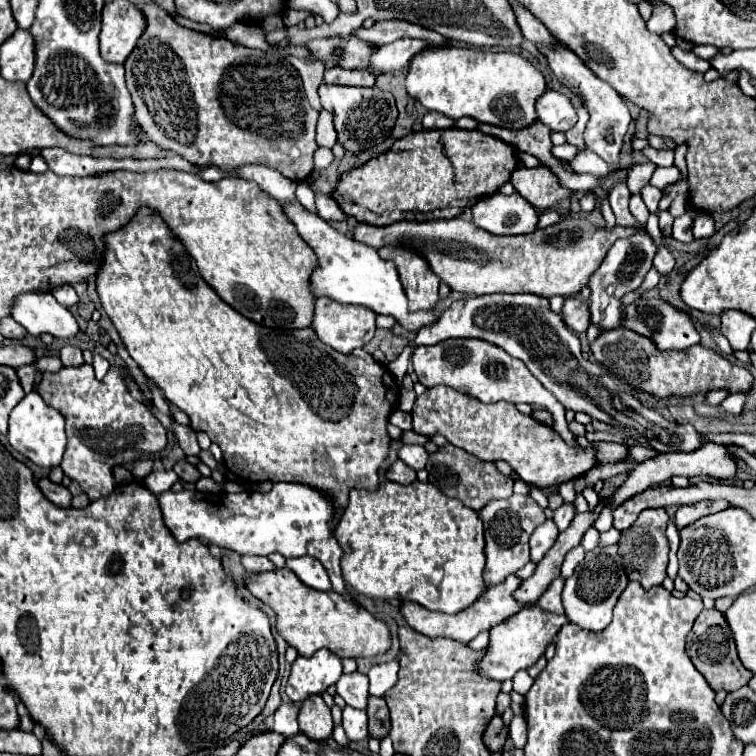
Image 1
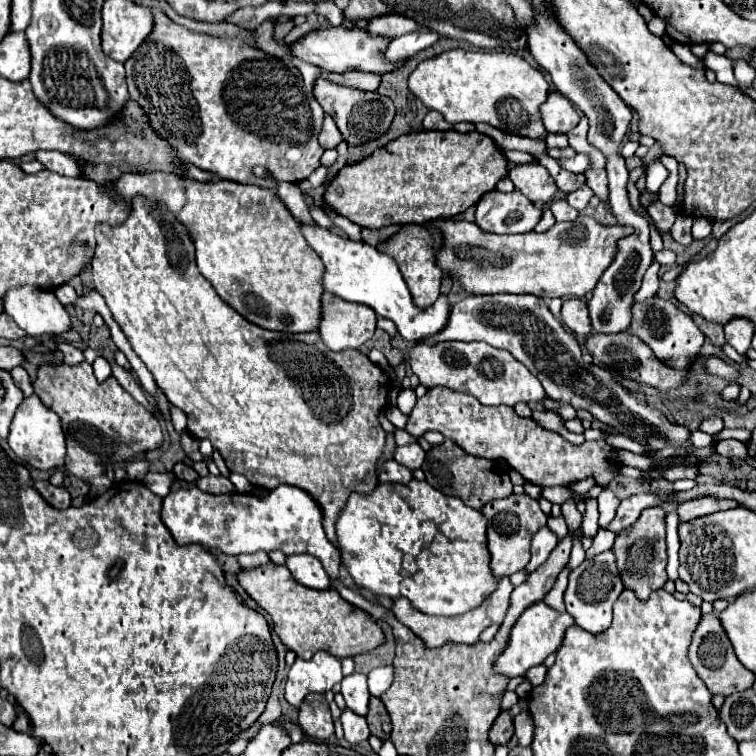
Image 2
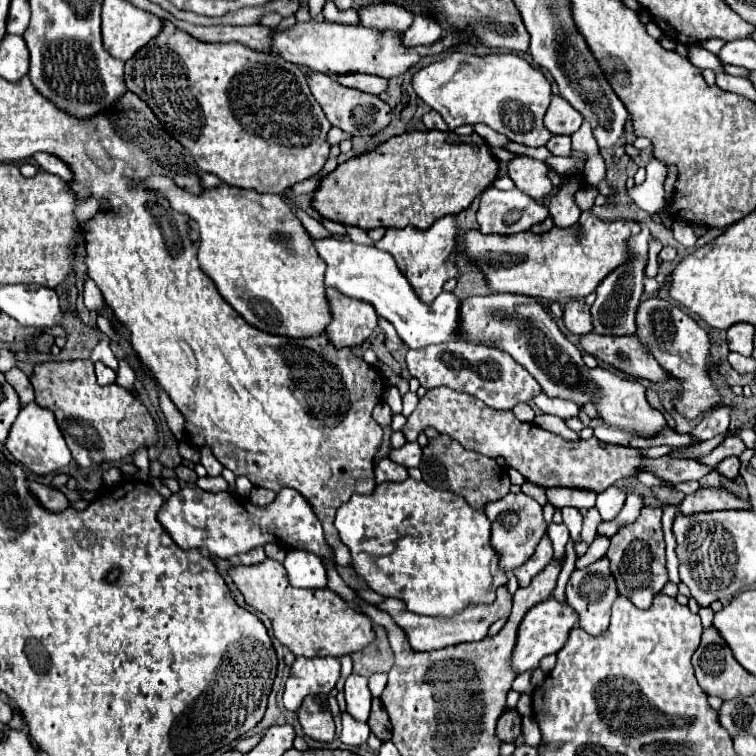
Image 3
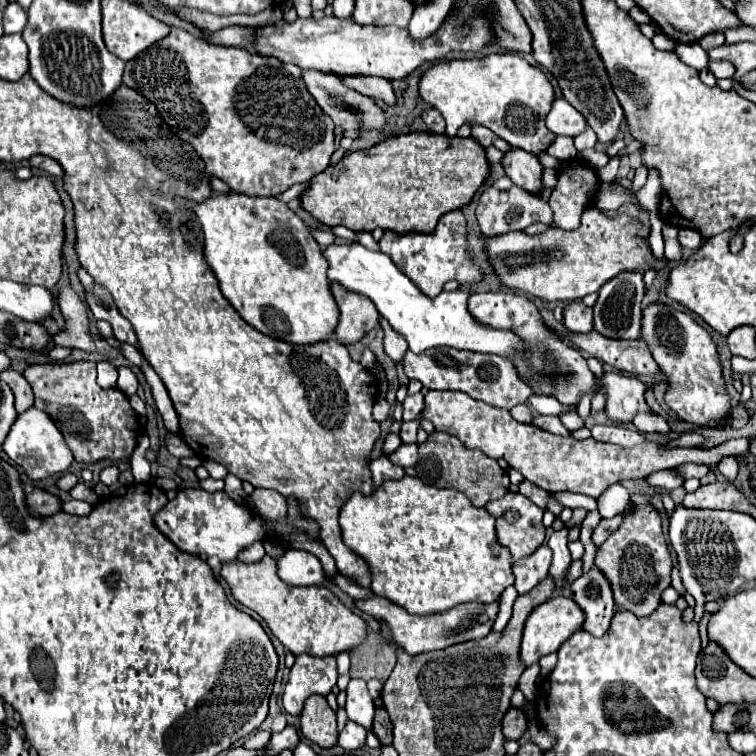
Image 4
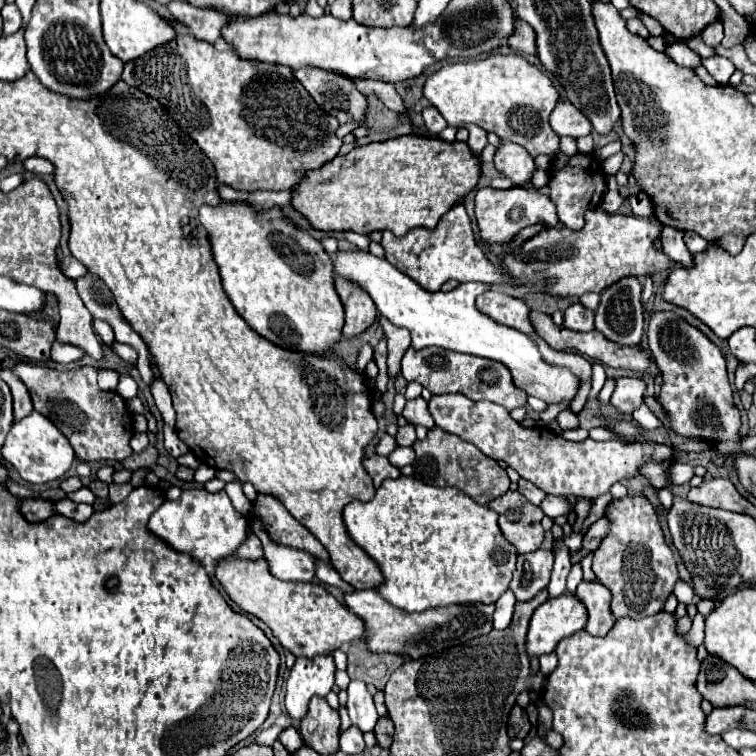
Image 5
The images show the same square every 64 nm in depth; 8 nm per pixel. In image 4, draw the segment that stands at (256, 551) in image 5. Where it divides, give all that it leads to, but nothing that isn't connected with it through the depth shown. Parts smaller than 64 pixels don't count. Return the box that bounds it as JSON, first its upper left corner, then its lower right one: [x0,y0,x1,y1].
[238,542,264,562]

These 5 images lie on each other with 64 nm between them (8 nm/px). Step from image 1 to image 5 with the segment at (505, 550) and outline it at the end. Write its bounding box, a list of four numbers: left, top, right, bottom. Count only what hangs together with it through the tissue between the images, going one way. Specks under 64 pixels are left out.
[488,490,544,554]

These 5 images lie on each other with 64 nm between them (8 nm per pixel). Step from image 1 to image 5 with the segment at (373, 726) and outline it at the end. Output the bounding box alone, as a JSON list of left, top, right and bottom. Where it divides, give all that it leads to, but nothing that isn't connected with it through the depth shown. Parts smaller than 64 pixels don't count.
[374,718,394,748]

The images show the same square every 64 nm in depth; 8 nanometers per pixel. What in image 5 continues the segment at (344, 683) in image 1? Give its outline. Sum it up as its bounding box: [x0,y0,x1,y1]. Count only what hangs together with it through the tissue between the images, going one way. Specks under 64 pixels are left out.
[348,680,378,732]

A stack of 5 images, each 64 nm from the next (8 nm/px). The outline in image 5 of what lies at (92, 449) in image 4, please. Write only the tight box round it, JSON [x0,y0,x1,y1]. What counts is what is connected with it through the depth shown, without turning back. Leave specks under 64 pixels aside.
[12,362,132,462]

